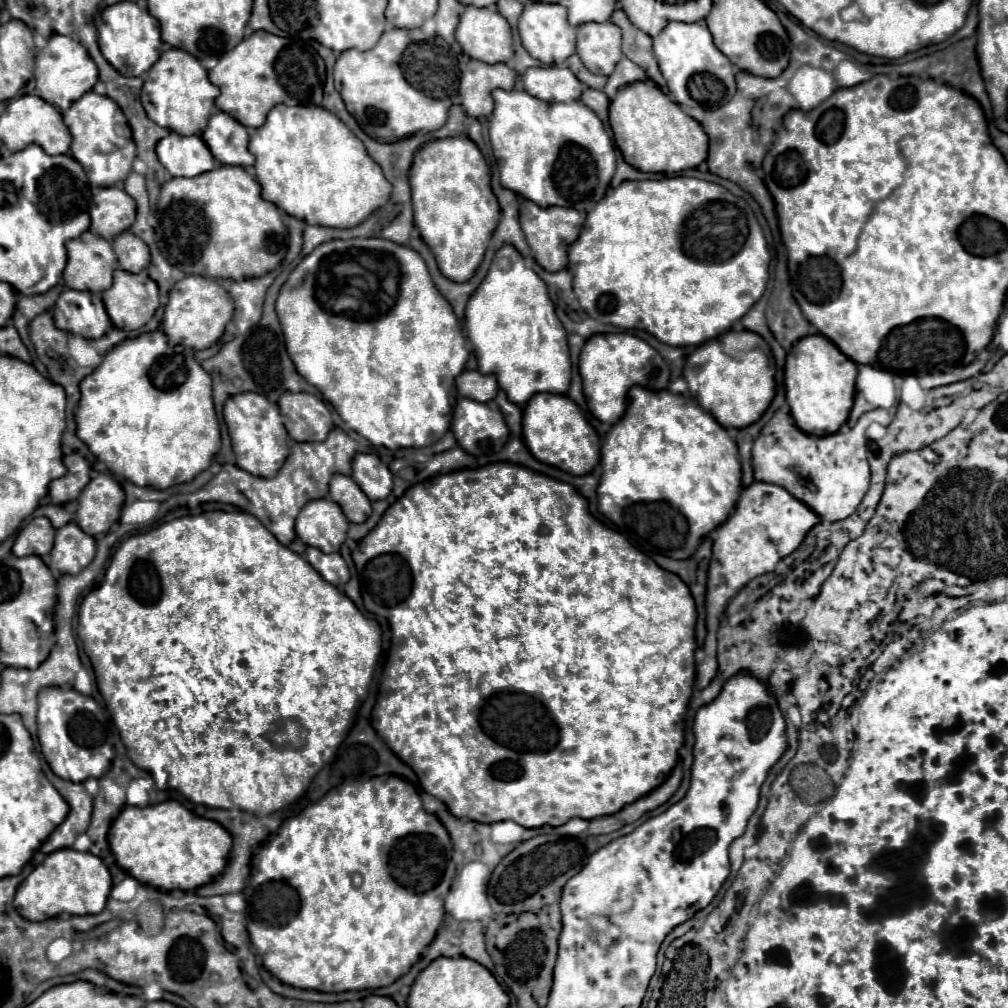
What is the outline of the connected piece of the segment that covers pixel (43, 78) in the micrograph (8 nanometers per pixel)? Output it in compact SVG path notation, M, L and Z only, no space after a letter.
M54 34L46 48L42 48L36 54L36 68L34 68L34 78L36 78L36 94L50 102L52 106L58 106L60 110L68 110L72 102L76 102L82 94L92 90L92 86L98 82L98 68L86 48L72 36L62 36Z

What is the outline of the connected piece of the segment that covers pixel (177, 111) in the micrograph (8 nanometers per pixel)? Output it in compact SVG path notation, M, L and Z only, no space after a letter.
M170 48L142 78L144 86L140 100L150 120L154 120L158 126L170 128L180 136L200 136L202 130L206 130L206 122L214 112L214 100L220 90L208 80L208 72L198 62L198 58L186 50Z

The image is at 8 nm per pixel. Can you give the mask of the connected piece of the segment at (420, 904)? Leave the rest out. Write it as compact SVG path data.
M375 776L364 780L346 779L341 785L328 790L318 802L314 802L314 806L310 804L300 814L284 820L278 832L270 834L262 842L260 850L252 856L250 880L244 888L244 896L252 912L256 912L248 914L248 932L256 956L262 960L264 968L270 970L280 982L294 988L306 988L318 992L346 992L346 990L374 990L392 984L410 970L410 966L418 960L420 952L436 936L436 930L444 918L444 898L454 878L452 854L454 848L446 828L434 814L428 814L422 808L422 800L410 782L398 776Z

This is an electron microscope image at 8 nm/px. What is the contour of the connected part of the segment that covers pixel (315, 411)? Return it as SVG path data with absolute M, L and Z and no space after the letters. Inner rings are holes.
M286 392L278 400L284 426L296 442L322 442L332 430L332 414L314 394Z

